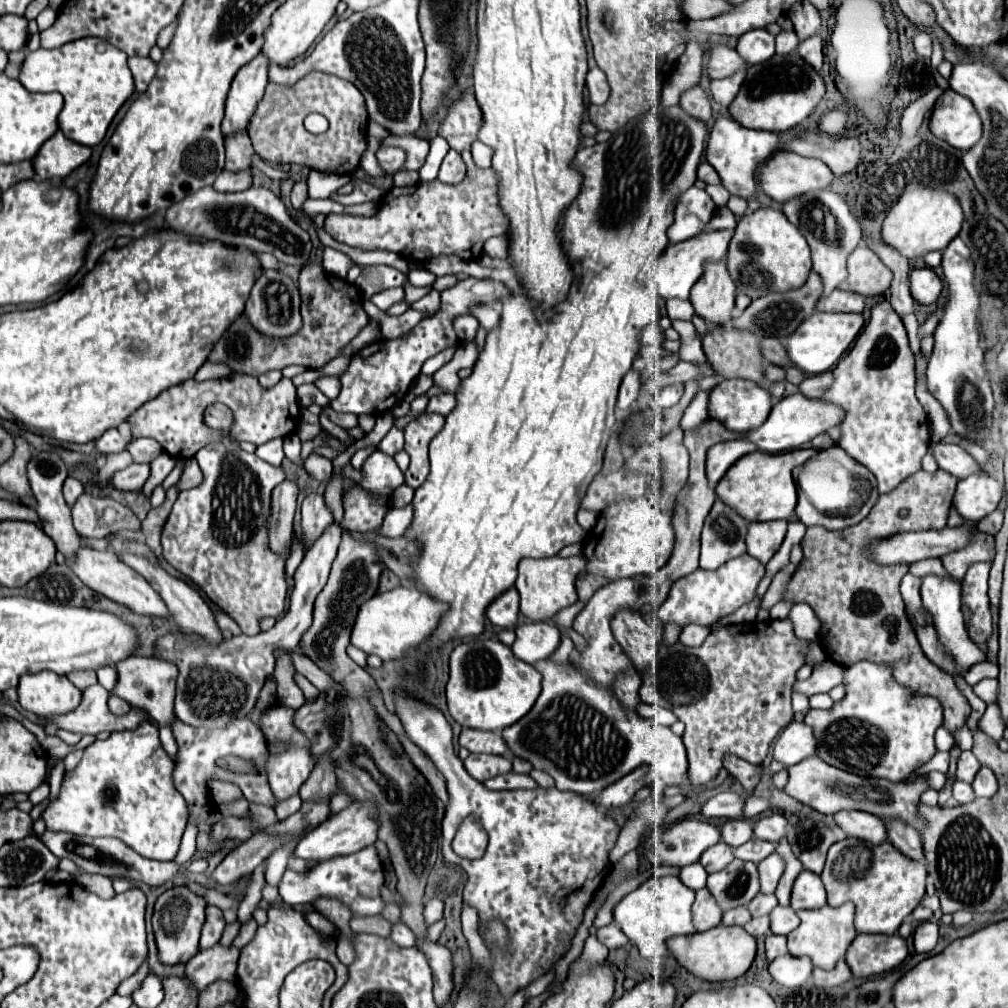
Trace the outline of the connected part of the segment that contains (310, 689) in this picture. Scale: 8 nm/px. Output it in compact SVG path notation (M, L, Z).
M295 673L294 680L304 693L306 702L312 701L312 699L316 699L316 697L319 695L319 690L314 687L303 675Z

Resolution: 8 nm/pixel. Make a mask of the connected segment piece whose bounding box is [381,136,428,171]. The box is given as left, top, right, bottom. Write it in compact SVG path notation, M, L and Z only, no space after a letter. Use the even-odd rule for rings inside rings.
M388 136L383 139L381 146L396 146L406 149L408 161L406 161L404 169L408 169L408 171L418 171L424 163L426 155L428 155L428 141L424 141L420 137L402 137L402 139L398 139L398 137Z

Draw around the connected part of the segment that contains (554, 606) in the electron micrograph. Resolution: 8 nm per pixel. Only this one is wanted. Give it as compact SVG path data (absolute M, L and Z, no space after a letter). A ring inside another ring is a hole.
M548 557L548 559L522 559L518 565L516 589L520 593L520 613L532 621L542 621L546 617L554 617L560 609L578 601L574 579L586 571L584 557Z

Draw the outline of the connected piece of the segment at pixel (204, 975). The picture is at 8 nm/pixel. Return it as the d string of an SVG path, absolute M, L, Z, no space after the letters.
M220 945L198 951L198 955L194 955L186 963L184 977L186 977L188 985L192 989L196 989L196 993L202 993L202 989L206 989L206 985L210 985L218 979L234 981L238 955L240 955L238 949L220 947Z

